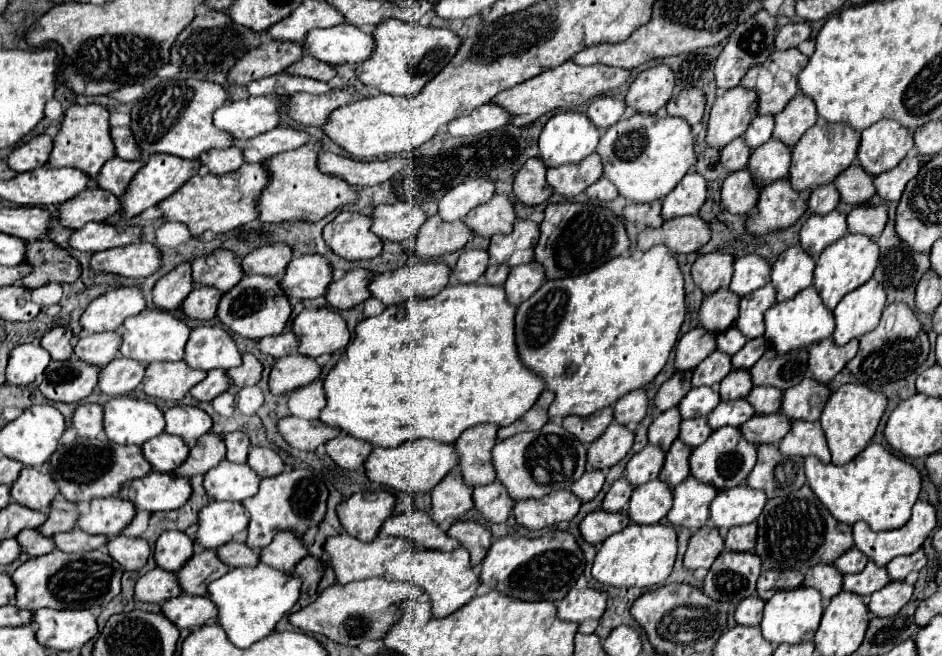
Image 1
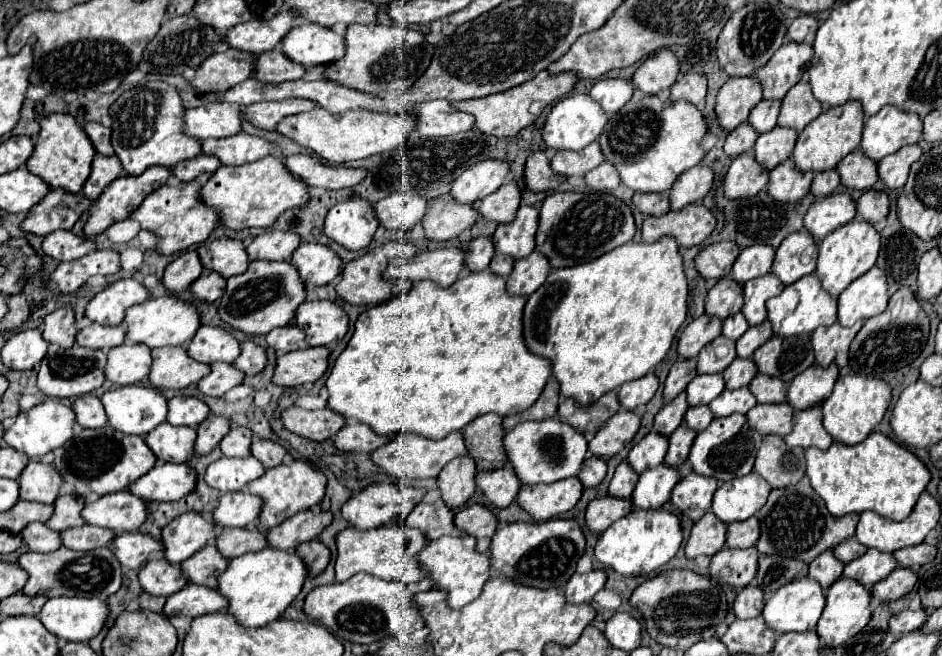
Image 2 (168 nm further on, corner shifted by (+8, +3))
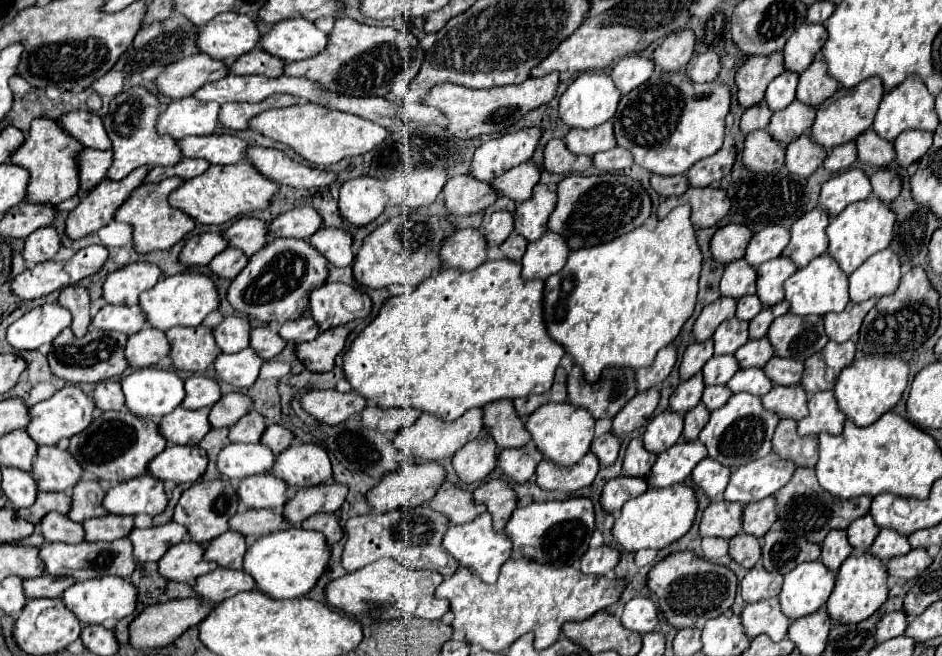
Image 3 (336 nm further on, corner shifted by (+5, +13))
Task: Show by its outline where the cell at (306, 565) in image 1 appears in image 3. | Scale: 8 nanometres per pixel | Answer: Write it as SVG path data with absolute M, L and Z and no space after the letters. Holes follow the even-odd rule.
M313 515L311 519L305 519L301 523L301 527L323 533L329 545L337 543L343 537L343 531L339 527L339 517L337 515Z

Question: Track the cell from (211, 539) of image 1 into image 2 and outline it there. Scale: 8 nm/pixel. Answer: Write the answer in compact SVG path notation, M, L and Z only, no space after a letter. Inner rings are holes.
M244 489L244 491L236 491L236 493L226 493L220 499L218 507L212 511L212 517L220 529L246 527L258 519L260 509L262 509L262 499L246 493L246 489Z

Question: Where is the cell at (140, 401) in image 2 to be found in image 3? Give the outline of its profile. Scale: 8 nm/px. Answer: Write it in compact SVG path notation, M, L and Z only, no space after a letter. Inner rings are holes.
M137 369L121 381L127 409L145 419L161 419L181 405L185 397L183 381L175 371Z

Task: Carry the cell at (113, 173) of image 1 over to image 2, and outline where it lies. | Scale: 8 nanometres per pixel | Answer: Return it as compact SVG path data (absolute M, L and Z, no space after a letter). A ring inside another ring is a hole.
M96 155L92 161L92 173L88 177L88 181L84 183L82 193L88 199L98 199L100 193L104 191L104 187L112 181L118 179L122 173L122 165L116 157L104 157L104 155Z

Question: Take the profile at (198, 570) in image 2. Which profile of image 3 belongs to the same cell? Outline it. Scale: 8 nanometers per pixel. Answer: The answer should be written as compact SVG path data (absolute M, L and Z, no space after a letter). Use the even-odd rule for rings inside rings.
M227 531L227 533L215 537L205 547L205 559L213 561L225 569L241 569L245 549L247 549L245 537L235 531Z

